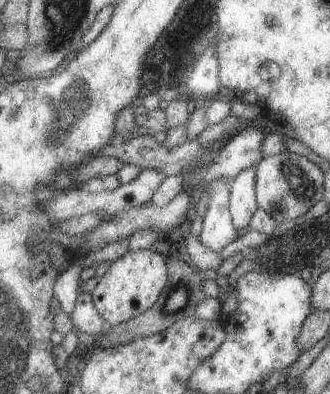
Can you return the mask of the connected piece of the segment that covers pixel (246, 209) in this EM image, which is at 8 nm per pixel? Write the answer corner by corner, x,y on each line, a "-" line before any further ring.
254,167
239,171
229,186
228,210
239,235
248,229
249,220
258,208
254,190
255,171

